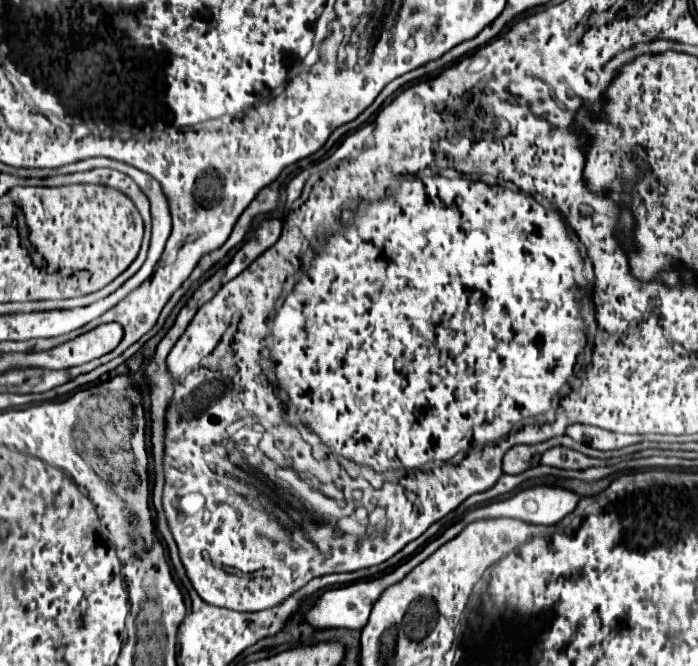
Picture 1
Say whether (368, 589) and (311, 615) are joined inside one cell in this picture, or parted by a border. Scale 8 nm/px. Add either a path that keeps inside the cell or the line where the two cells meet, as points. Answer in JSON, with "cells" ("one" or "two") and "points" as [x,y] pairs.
{"cells":"one","points":[[327,610]]}

